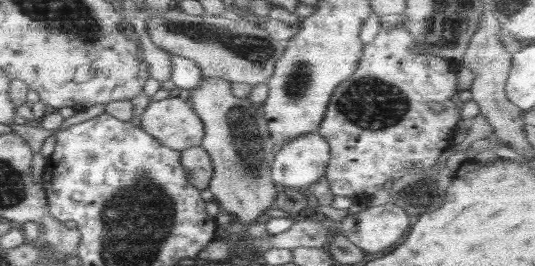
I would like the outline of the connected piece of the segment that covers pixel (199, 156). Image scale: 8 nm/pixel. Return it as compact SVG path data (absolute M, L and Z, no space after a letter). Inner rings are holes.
M201 145L182 150L181 164L189 185L200 191L209 187L214 173L213 163L210 155Z

